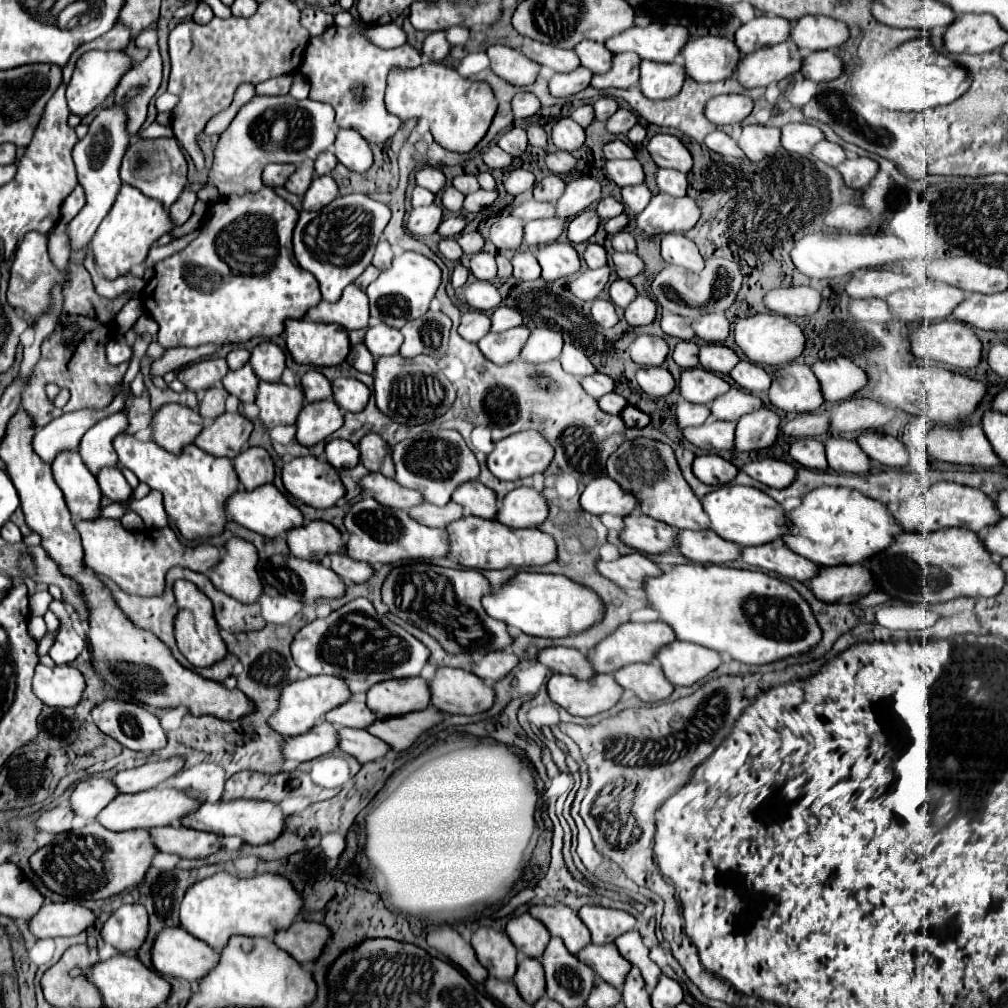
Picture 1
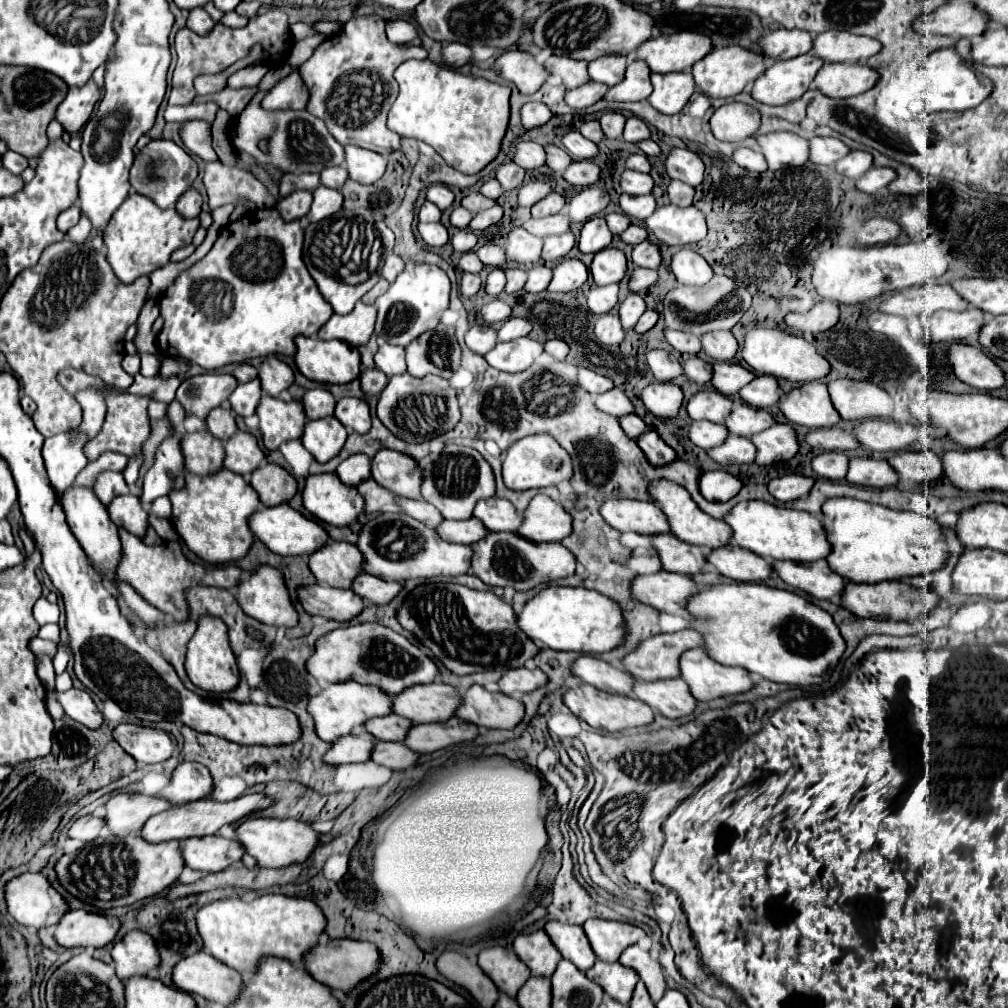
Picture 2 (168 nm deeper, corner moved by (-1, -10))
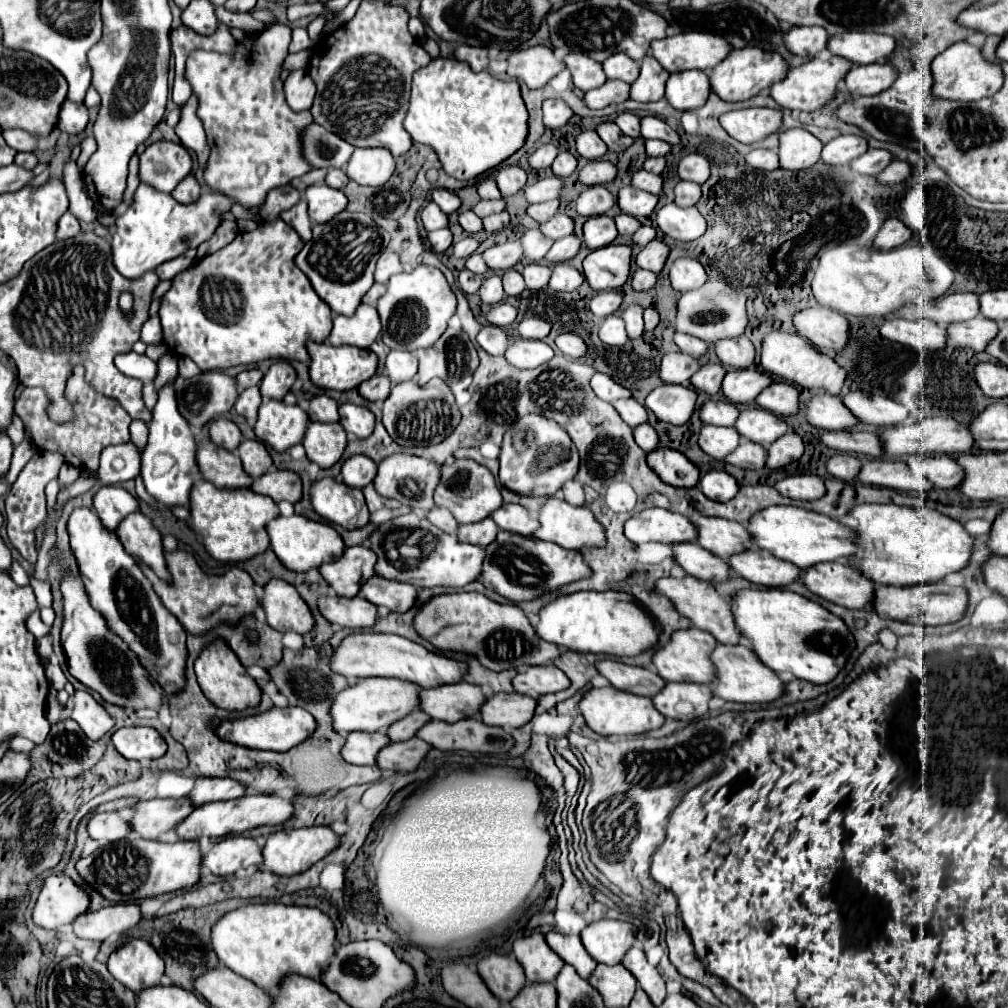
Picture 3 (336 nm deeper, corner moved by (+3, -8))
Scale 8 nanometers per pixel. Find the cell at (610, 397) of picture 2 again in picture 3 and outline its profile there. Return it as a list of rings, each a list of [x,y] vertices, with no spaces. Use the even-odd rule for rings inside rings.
[[[618,399],[618,401],[612,401],[612,407],[620,413],[620,417],[630,425],[630,427],[636,427],[640,423],[646,423],[648,421],[648,413],[644,409],[644,405],[640,405],[636,399]]]

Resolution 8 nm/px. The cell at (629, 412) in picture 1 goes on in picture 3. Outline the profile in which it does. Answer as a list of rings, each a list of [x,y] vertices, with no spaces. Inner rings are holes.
[[[654,449],[646,455],[648,467],[664,481],[676,487],[692,487],[696,485],[696,477],[700,471],[694,463],[690,463],[680,451],[676,449]]]

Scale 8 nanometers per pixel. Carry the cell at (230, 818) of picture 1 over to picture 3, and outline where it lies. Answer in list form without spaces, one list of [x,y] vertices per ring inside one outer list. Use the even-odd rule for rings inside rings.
[[[300,827],[300,829],[280,829],[264,837],[266,843],[262,847],[264,865],[276,875],[296,875],[304,869],[312,867],[316,859],[328,855],[340,841],[340,837],[330,827]]]

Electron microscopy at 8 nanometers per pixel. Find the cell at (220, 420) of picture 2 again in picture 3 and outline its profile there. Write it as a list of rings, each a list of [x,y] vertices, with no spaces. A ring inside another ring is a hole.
[[[218,417],[210,423],[210,439],[228,451],[234,451],[242,441],[242,433],[234,421],[226,417]]]

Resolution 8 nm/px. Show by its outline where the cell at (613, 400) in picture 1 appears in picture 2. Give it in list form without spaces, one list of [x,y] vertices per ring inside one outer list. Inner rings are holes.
[[[626,415],[624,419],[620,419],[620,427],[626,431],[626,435],[628,437],[632,437],[634,441],[640,437],[640,435],[644,435],[644,431],[648,431],[646,429],[646,423],[638,417],[638,415]]]

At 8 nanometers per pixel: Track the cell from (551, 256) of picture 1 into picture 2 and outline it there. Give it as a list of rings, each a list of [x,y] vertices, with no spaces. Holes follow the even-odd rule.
[[[562,259],[554,267],[554,277],[548,285],[548,291],[574,291],[588,277],[586,265],[578,259]]]

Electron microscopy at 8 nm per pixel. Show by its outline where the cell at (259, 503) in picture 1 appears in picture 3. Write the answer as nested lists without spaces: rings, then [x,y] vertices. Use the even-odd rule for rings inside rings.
[[[302,515],[292,517],[276,517],[266,525],[266,531],[270,535],[270,547],[276,553],[276,557],[284,563],[288,569],[304,571],[312,567],[320,567],[322,563],[334,561],[344,551],[344,543],[340,535],[326,523],[320,521],[308,521]]]

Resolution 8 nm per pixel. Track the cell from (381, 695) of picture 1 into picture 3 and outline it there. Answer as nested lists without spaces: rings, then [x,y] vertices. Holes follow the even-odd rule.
[[[464,681],[420,691],[420,711],[446,723],[456,723],[464,717],[478,717],[482,703],[482,689]]]

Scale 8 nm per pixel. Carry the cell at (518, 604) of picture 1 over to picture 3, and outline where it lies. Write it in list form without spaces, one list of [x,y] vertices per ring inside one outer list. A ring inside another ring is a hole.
[[[578,591],[560,595],[542,607],[538,617],[538,623],[534,625],[538,637],[578,653],[634,657],[652,647],[660,633],[660,627],[640,609],[640,605],[636,605],[634,597],[616,591]]]

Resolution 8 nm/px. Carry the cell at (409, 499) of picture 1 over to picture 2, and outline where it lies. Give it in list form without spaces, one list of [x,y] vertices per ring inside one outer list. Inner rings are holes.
[[[402,499],[402,509],[406,515],[422,521],[428,527],[438,527],[444,517],[440,517],[440,511],[432,507],[428,501],[412,501],[412,499]]]

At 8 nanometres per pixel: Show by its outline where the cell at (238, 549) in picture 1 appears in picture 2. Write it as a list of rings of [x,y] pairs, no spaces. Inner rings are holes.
[[[258,567],[248,581],[240,581],[236,599],[244,613],[260,623],[274,627],[294,627],[298,623],[284,575],[274,567]]]

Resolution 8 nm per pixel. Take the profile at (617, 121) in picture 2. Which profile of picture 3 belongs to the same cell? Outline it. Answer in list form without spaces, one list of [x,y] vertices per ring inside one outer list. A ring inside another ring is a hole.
[[[620,113],[616,119],[614,119],[614,123],[620,127],[620,131],[624,133],[624,135],[628,135],[628,137],[638,137],[640,135],[640,129],[638,129],[638,125],[640,125],[640,117],[636,117],[636,115],[632,115],[632,113]]]

